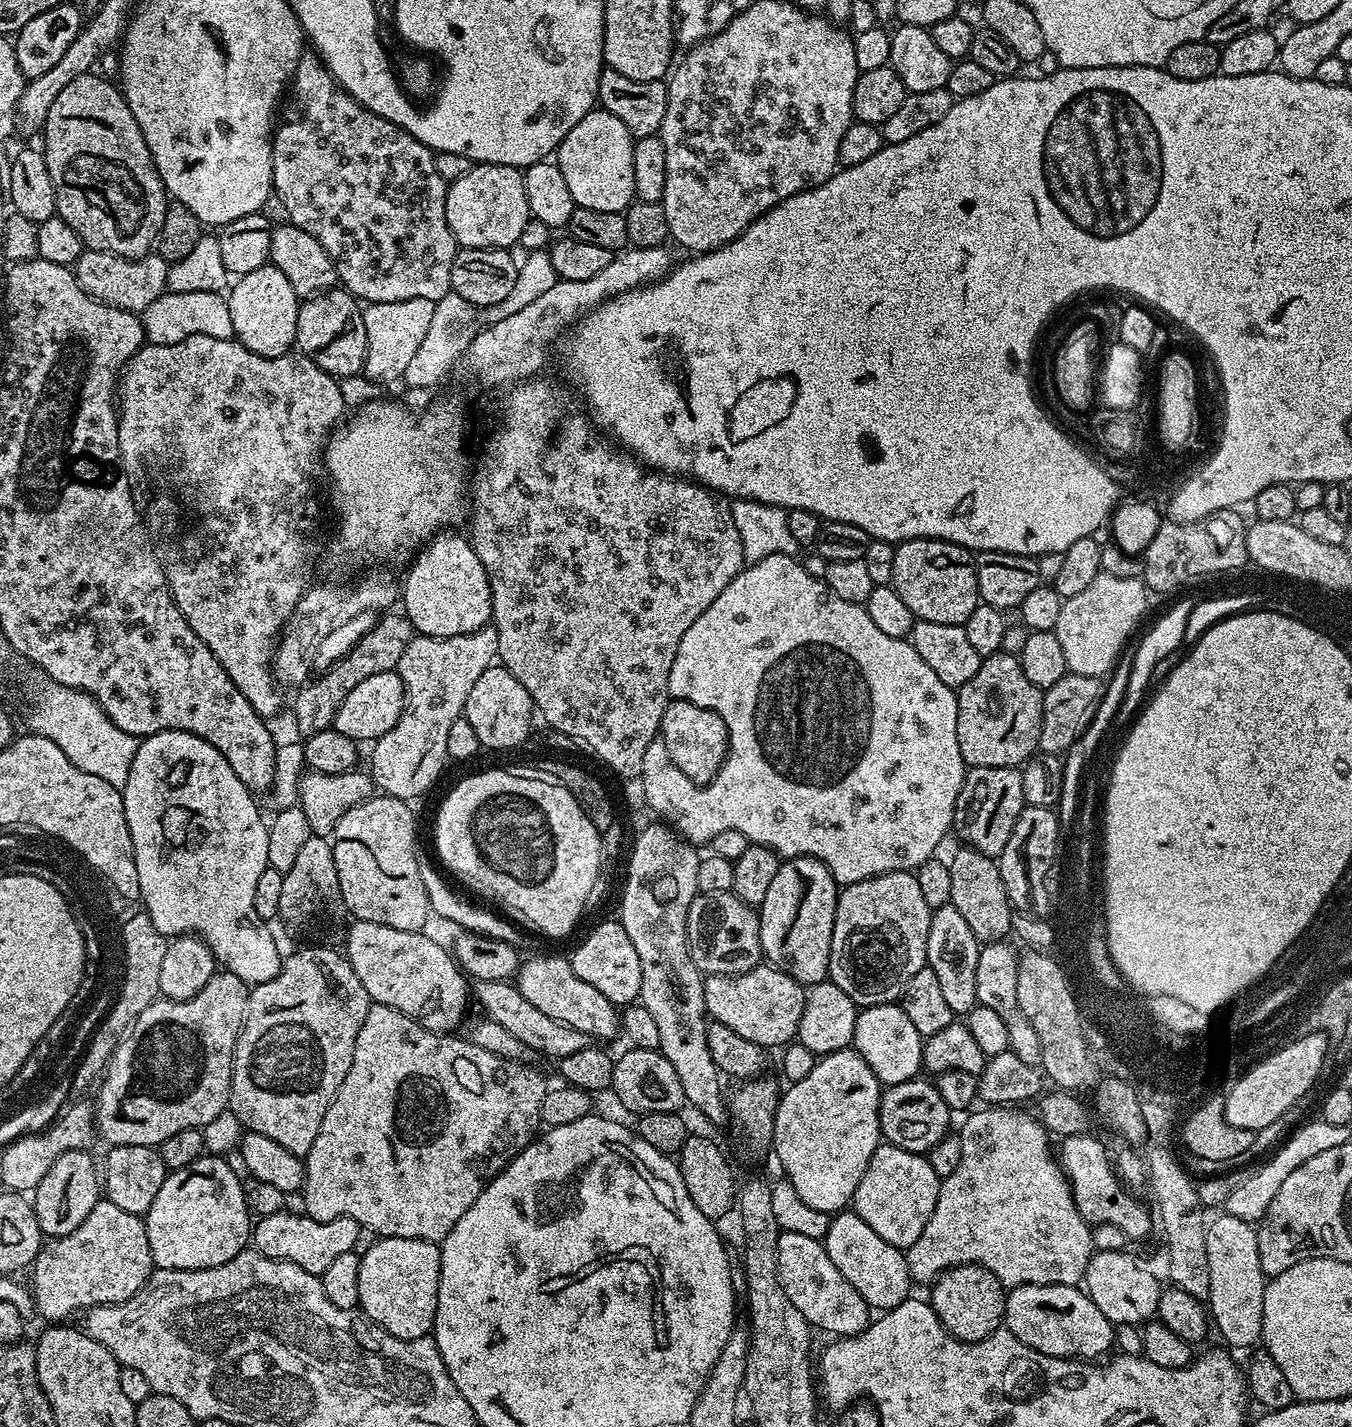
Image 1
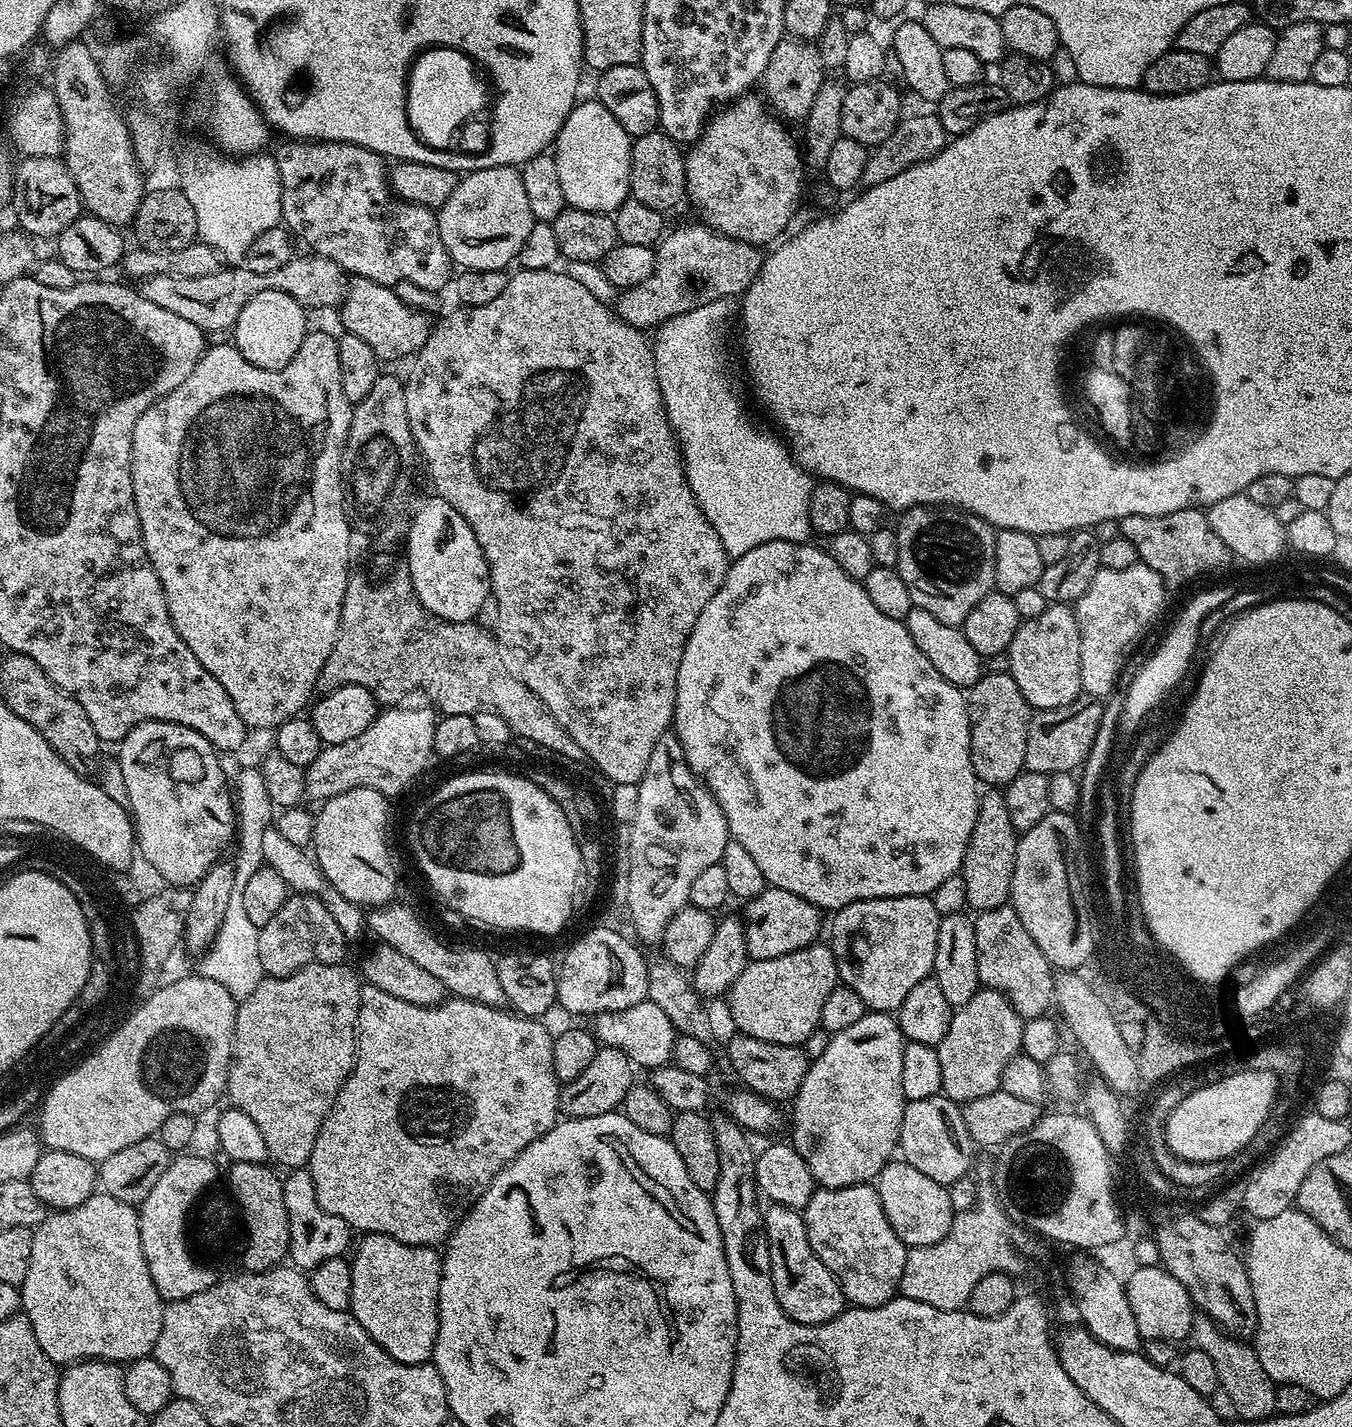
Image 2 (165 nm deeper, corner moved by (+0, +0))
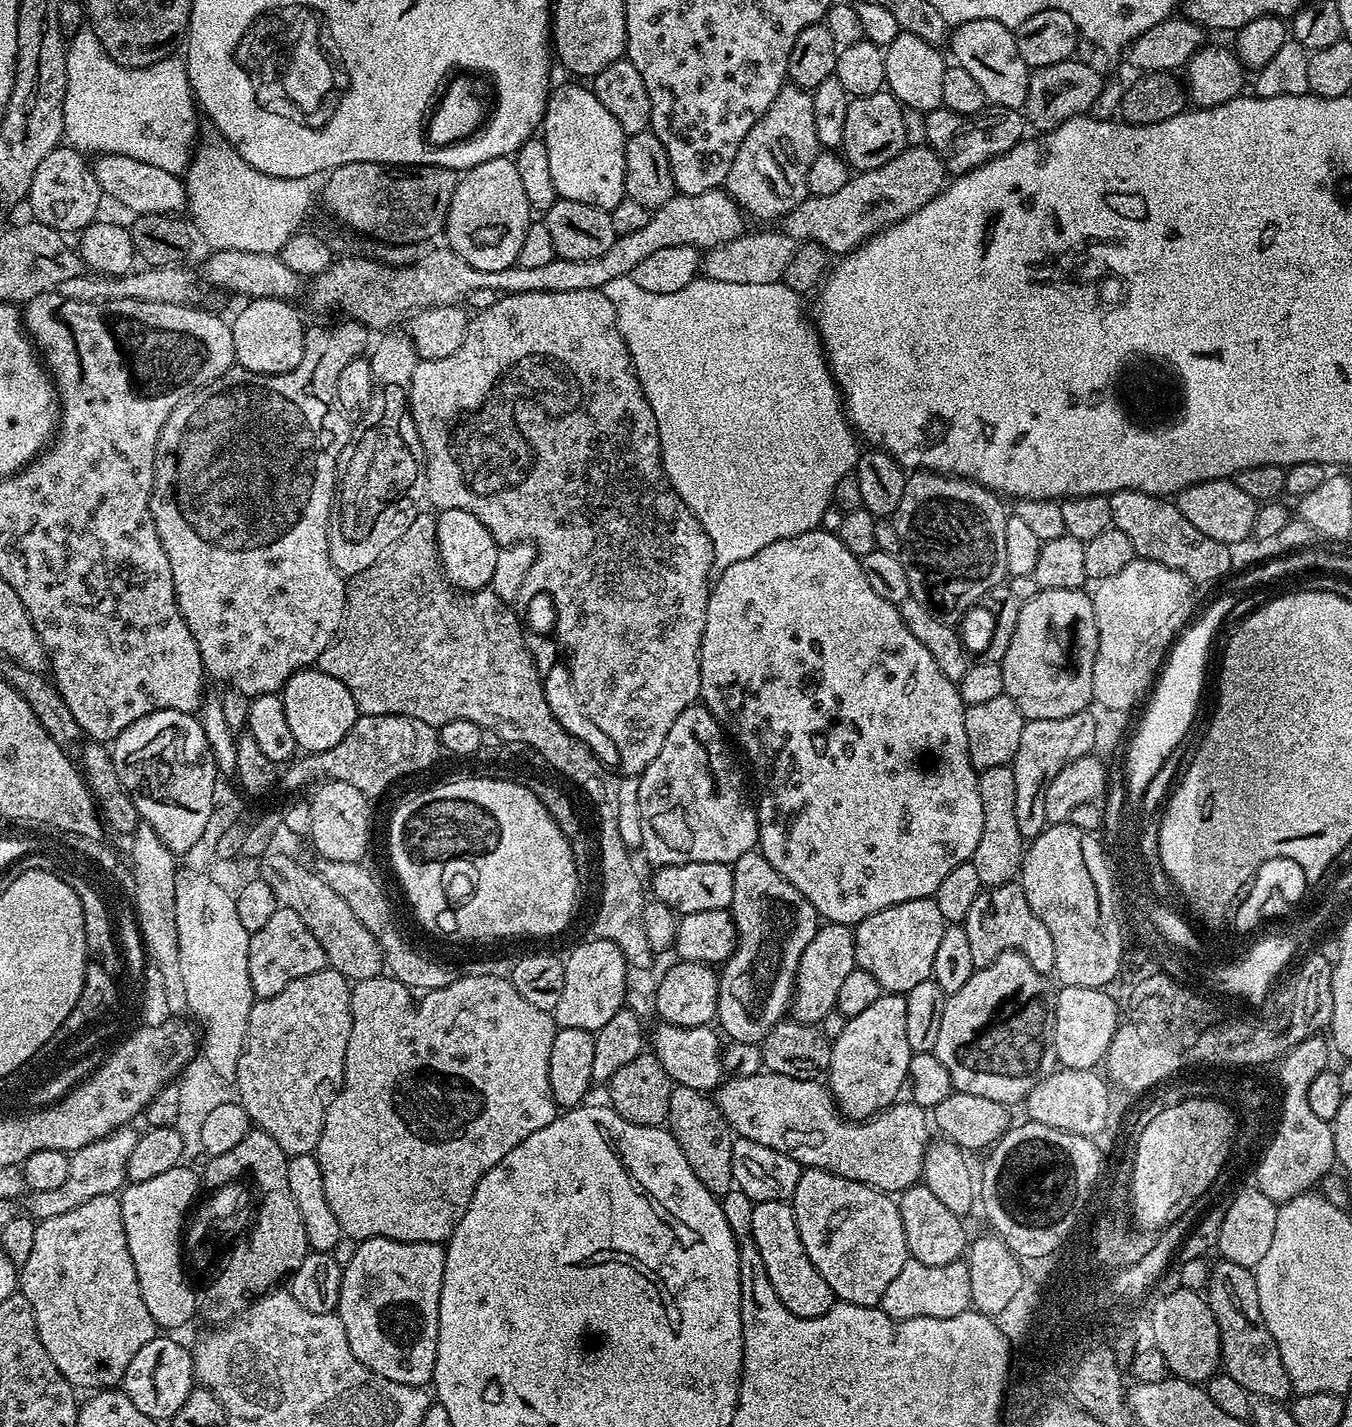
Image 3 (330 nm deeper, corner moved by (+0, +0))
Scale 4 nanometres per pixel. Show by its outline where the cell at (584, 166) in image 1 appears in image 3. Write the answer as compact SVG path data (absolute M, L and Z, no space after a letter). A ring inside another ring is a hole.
M572 82L576 84L560 84L551 89L548 94L548 105L544 111L544 123L542 125L542 139L546 142L546 151L550 154L550 170L554 177L554 186L556 187L557 197L573 200L574 202L586 202L590 206L598 206L599 208L607 208L611 210L614 206L618 206L618 202L626 199L624 191L624 142L625 135L622 126L618 126L618 121L610 115L610 110L606 110L606 106L602 106L602 102L598 102L598 98L592 92L591 87L582 85L580 82Z

